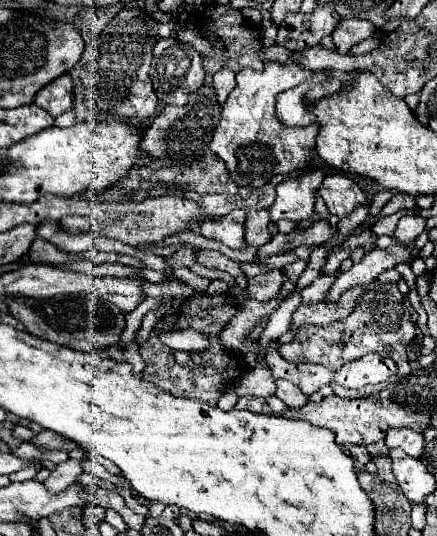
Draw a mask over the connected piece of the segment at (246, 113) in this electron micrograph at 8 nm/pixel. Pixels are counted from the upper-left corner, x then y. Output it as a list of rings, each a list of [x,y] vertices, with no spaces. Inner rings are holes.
[[[292,52],[290,62],[284,64],[268,62],[262,72],[242,68],[242,72],[236,74],[238,84],[222,106],[222,118],[210,140],[210,150],[226,162],[226,168],[238,186],[264,186],[274,174],[288,174],[312,160],[318,124],[282,126],[276,116],[276,94],[294,88],[312,76],[310,70],[298,66],[298,54],[300,52]]]

